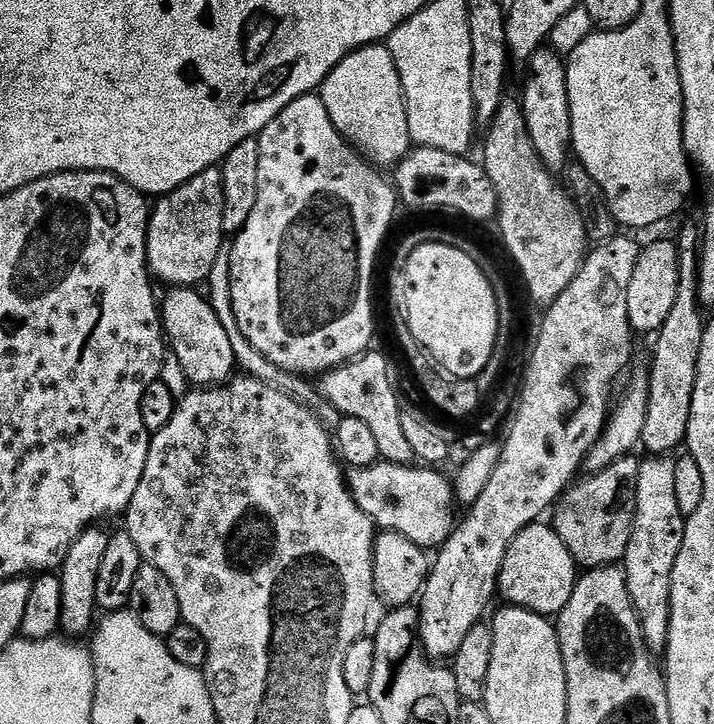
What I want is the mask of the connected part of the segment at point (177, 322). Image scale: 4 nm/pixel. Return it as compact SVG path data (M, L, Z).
M176 286L168 297L162 300L162 323L170 351L182 362L186 378L192 386L215 386L231 380L238 368L234 349L226 339L226 330L218 322L218 314L209 306L207 299L200 296L195 287Z

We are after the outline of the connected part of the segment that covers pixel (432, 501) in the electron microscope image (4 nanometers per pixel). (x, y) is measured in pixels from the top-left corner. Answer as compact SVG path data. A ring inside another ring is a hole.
M377 462L369 468L348 468L346 479L354 502L376 523L377 529L397 532L425 550L439 549L450 538L458 520L454 484L432 466L386 464Z

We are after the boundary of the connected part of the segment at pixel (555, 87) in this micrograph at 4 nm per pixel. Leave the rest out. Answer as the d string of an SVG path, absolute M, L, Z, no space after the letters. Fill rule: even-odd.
M545 46L530 57L526 71L528 77L524 80L522 103L526 126L530 130L530 142L549 172L563 173L570 163L570 153L573 151L568 69L561 53Z

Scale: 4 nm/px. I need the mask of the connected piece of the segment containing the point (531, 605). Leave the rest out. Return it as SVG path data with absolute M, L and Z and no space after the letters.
M551 523L527 524L506 550L506 558L500 571L498 596L501 601L504 599L505 605L555 618L560 615L566 602L570 602L570 594L574 594L577 579L576 560L570 550L566 550L566 542L558 538Z

